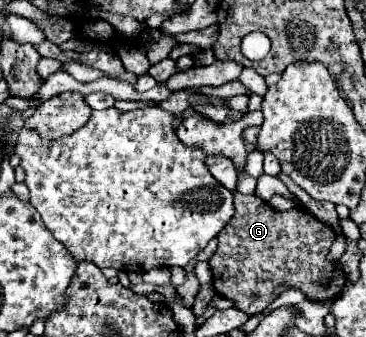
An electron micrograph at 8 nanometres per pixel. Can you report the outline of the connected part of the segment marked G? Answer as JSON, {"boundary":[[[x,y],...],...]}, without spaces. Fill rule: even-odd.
{"boundary":[[[235,193],[235,215],[217,235],[219,247],[209,259],[215,291],[233,301],[235,309],[255,315],[265,311],[279,297],[277,287],[287,285],[301,291],[309,301],[329,301],[341,295],[347,277],[339,263],[327,261],[337,233],[315,219],[307,209],[275,211],[257,195]],[[305,235],[305,245],[297,237]]]}

